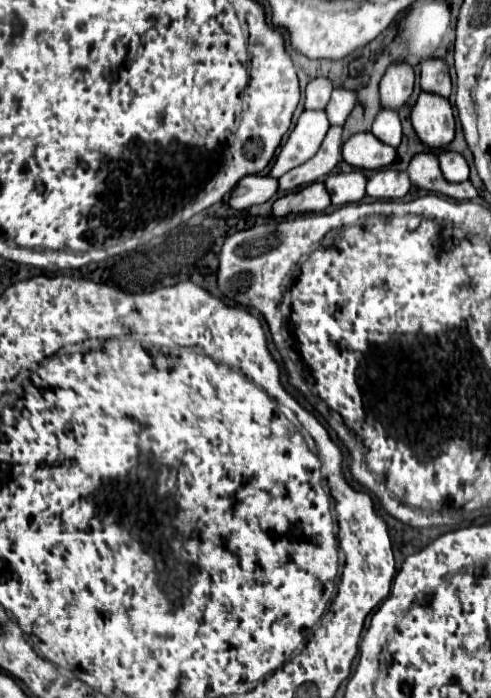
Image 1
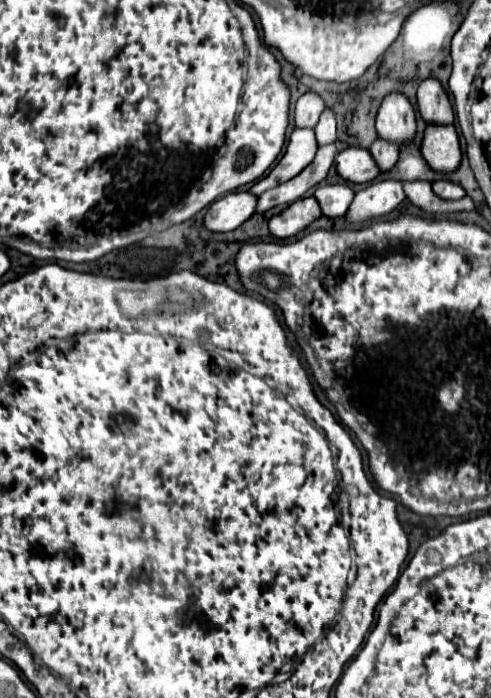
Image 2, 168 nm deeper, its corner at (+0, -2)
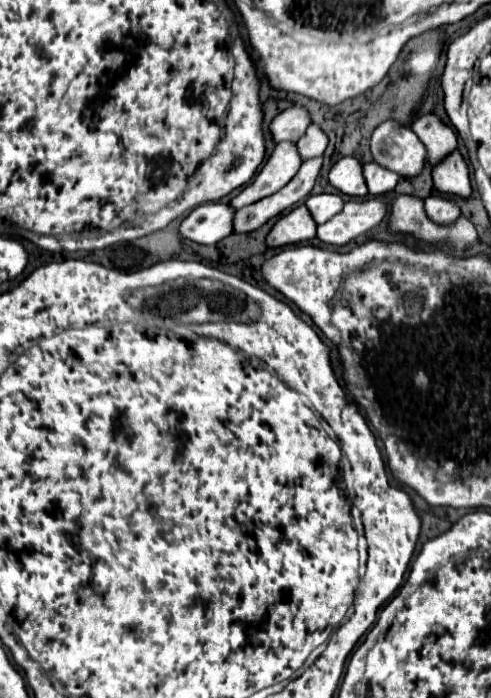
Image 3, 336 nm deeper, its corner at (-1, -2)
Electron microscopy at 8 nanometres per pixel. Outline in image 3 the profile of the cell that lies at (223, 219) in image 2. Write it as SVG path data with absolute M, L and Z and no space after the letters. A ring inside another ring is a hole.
M206 203L196 207L180 223L180 235L194 243L214 245L232 233L234 209L226 203Z

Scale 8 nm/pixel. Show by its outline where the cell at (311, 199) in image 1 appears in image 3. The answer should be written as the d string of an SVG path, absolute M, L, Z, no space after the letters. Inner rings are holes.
M300 205L276 221L276 225L266 235L266 245L270 249L286 247L286 245L310 241L314 239L314 235L316 235L316 223L308 213L306 205Z

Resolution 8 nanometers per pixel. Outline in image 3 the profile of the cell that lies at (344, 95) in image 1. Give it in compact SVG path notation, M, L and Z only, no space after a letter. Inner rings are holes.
M310 125L306 129L306 135L302 135L296 143L296 149L300 153L302 161L308 161L312 157L320 157L328 145L326 133L318 125Z

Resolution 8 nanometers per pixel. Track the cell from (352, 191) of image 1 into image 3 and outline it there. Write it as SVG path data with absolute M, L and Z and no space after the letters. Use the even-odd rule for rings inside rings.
M322 193L322 195L310 195L306 199L306 207L312 215L312 219L320 225L320 223L326 223L328 219L332 219L332 215L340 213L342 211L342 197L340 195L328 195L328 193Z

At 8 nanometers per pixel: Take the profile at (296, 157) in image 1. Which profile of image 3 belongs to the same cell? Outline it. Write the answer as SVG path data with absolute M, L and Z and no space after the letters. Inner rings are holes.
M278 143L274 147L274 151L270 153L266 165L260 169L260 173L256 175L256 179L246 185L232 201L230 205L234 209L252 205L276 191L280 191L300 169L302 161L300 155L296 151L294 143Z

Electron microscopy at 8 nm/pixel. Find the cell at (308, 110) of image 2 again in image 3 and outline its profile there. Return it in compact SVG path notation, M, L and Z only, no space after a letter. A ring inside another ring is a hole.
M288 107L280 115L276 115L268 127L272 141L292 141L296 143L308 129L310 125L310 115L304 107Z

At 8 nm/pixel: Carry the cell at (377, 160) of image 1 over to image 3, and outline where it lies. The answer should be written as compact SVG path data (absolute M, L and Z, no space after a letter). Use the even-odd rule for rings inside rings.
M342 157L338 163L334 163L328 173L328 181L334 189L350 197L364 197L368 193L362 177L362 165L354 157Z

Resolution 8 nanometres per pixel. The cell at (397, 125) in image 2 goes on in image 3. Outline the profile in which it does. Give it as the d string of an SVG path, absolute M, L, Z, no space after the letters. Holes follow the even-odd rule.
M384 121L372 133L372 159L388 171L404 179L414 179L422 173L426 161L424 143L410 127L396 121Z

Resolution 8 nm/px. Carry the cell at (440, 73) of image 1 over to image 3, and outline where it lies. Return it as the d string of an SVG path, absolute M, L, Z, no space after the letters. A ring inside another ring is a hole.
M432 113L416 119L412 123L412 131L428 149L430 167L438 165L444 157L448 157L448 153L456 151L456 135Z

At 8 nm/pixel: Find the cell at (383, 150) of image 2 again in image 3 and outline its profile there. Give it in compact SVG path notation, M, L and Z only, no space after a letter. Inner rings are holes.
M374 161L366 163L364 169L364 181L366 181L366 187L368 187L368 193L372 197L382 197L382 195L388 195L394 191L396 183L398 183L398 175L376 165Z

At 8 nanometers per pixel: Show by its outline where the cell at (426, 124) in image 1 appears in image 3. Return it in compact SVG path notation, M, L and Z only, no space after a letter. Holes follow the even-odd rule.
M458 151L450 153L440 165L432 169L434 189L442 195L468 199L472 195L470 177L468 177L468 165L464 163L462 155Z

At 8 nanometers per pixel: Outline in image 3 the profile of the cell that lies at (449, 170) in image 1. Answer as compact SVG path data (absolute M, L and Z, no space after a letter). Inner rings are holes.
M432 195L424 201L424 209L432 221L438 225L452 225L460 217L460 209L454 201L444 199L440 195Z

